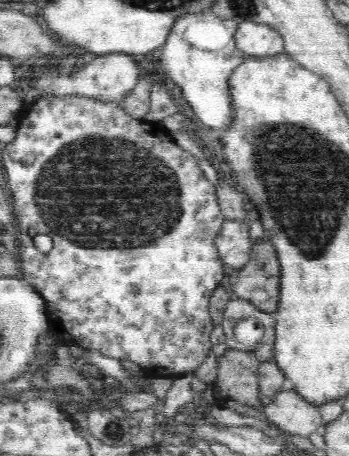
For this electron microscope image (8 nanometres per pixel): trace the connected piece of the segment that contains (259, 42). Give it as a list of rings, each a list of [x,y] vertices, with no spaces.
[[[252,21],[239,24],[235,32],[235,44],[246,56],[276,56],[285,51],[285,43],[278,31],[270,25],[263,25]]]

